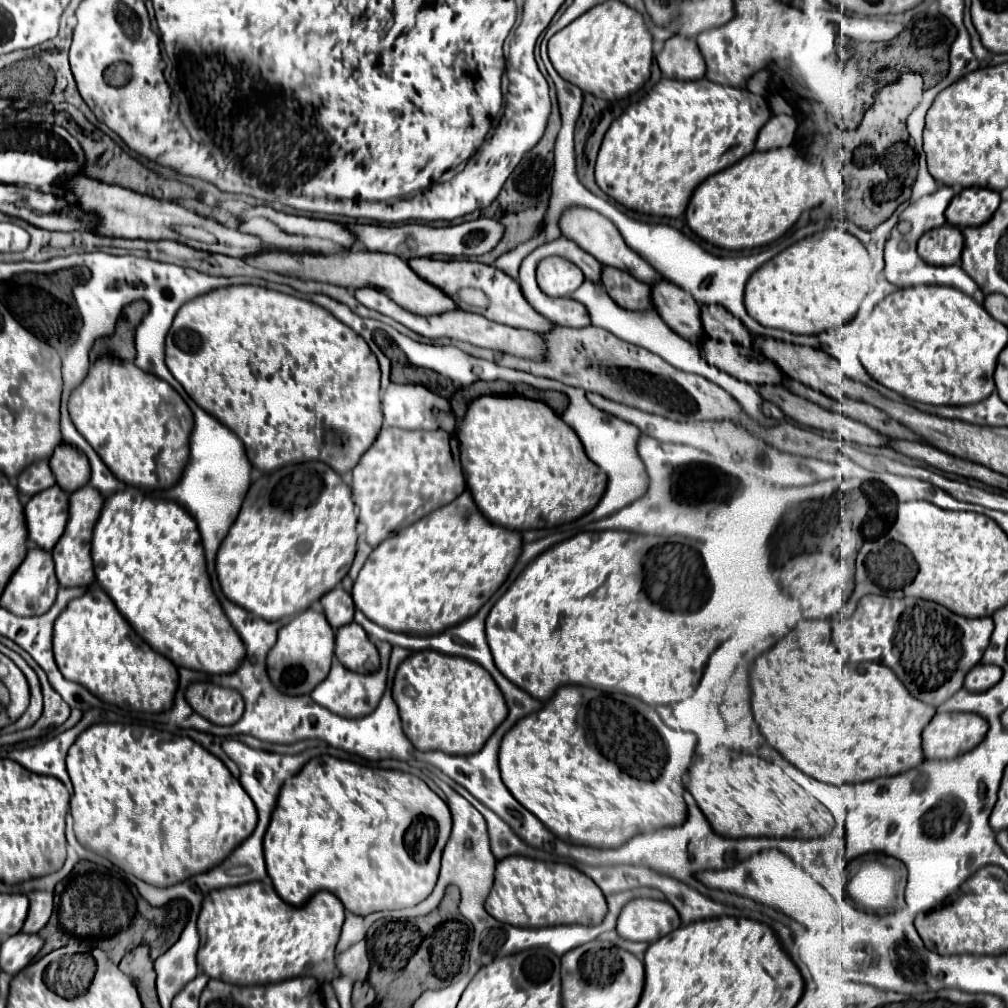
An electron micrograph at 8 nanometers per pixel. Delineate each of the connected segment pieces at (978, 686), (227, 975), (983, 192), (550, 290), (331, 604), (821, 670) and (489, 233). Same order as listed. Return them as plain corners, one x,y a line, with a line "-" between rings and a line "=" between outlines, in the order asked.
979,663
977,667
973,667
973,671
969,671
969,675
965,677
965,689
967,691
987,691
993,685
997,685
1003,677
1001,667
997,665
983,665
=
265,881
215,889
205,897
197,921
201,937
197,963
211,979
233,985
263,985
303,975
329,983
337,977
335,945
343,915
345,907
329,891
319,891
307,905
293,907
=
969,187
951,199
945,217
947,223
955,227
977,227
991,219
999,203
999,193
983,187
=
547,257
537,265
537,283
551,297
569,297
583,281
581,269
573,267
567,259
=
337,585
333,591
323,595
321,605
323,605
323,613
333,629
339,629
343,625
353,623
355,605
353,605
351,595
347,591
343,591
341,585
=
801,619
791,633
759,655
751,669
751,691
753,717
767,743
805,775
831,785
889,777
917,767
925,759
921,733
937,711
913,699
889,667
879,663
845,663
831,641
831,625
827,621
=
475,219
443,229
435,229
429,225
419,225
419,223
407,223
407,225
397,225
397,227
383,227
383,225
345,225
359,243
363,243
369,251
383,251
383,253
393,253
401,257
403,261
409,261
413,257
433,257
433,255
483,255
489,253
503,235
501,223
495,219

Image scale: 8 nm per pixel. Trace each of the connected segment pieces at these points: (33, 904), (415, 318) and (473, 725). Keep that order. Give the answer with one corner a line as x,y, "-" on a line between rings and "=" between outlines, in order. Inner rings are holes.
31,891
27,893
27,897
29,897
29,915
25,919
23,933
39,933
53,913
53,893
=
361,287
355,291
355,299
359,303
363,303
369,309
375,309
391,319
395,319
397,323
405,325
407,329
423,335
423,337
451,337
451,339
459,339
459,341
467,341
473,343
477,347
487,347
487,349
495,349
495,351
503,351
503,353
511,353
517,357
527,357
527,359
539,359
545,353
545,347
541,343
541,339
537,335
533,335
527,329
515,329
509,325
501,325
495,321
485,319
483,315
477,313
467,313
463,309
453,309
453,311
445,311
441,315
415,315
411,311
405,311
403,307
399,307
395,301
391,301
385,293
373,289
373,287
=
417,651
399,665
393,681
393,699
399,707
405,735
419,751
439,749
443,753
453,755
473,755
481,751
491,733
507,717
507,703
503,699
503,693
499,691
497,683
493,683
493,677
481,665
469,659
449,657
437,651

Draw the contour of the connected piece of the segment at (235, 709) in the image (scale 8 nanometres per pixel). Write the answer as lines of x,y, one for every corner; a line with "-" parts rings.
193,683
187,689
187,703
215,725
231,725
243,715
243,699
237,691
213,683

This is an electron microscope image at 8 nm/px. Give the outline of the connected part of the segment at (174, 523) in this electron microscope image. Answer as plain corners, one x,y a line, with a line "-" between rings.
127,487
105,501
91,545
97,583
113,599
119,613
129,619
129,625
137,631
137,635
141,635
141,639
153,647
153,651
165,655
177,667
187,667
209,675
235,673
239,669
245,657
245,643
229,623
211,589
197,523
189,519
189,515
185,515
177,503
149,499
139,489

